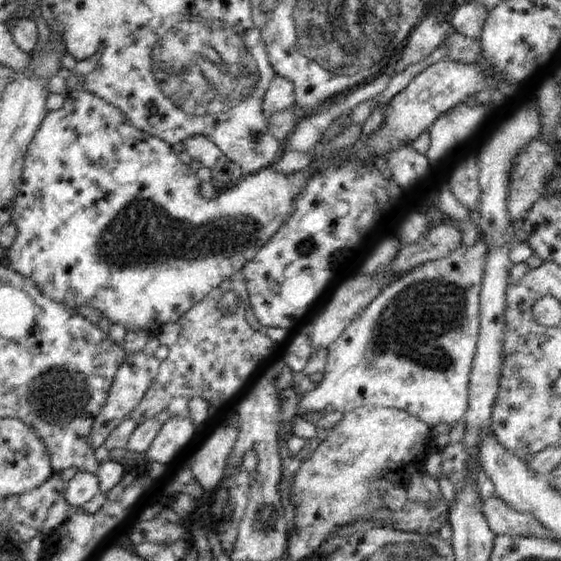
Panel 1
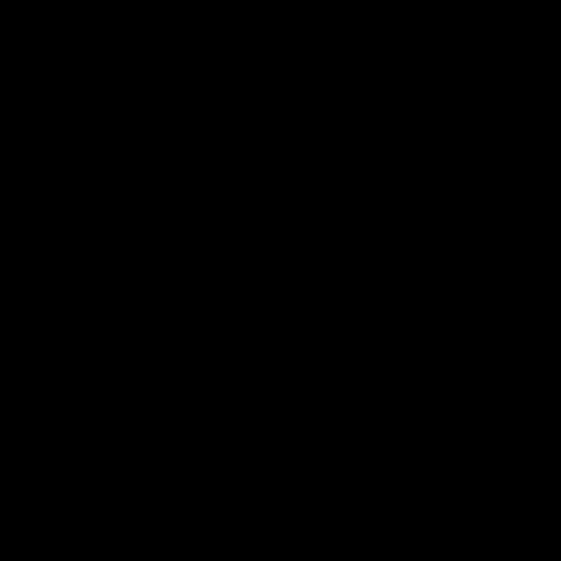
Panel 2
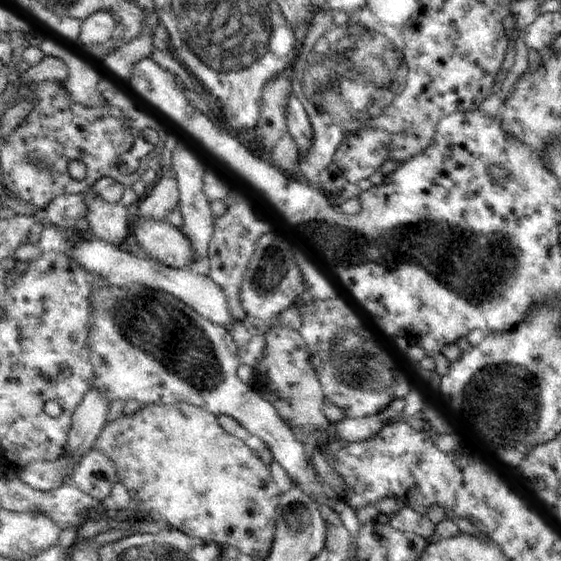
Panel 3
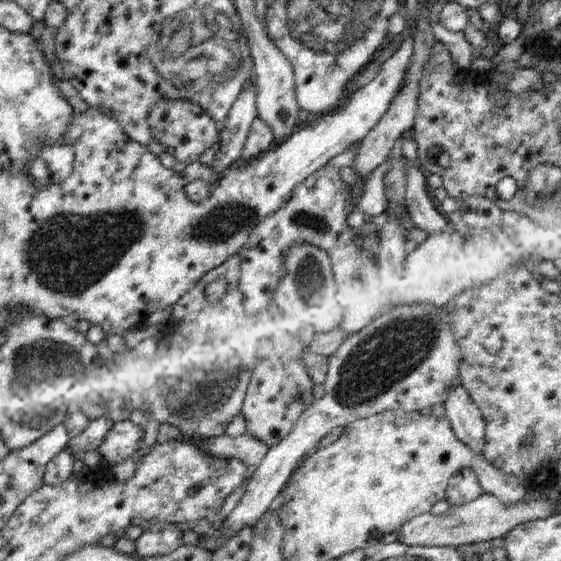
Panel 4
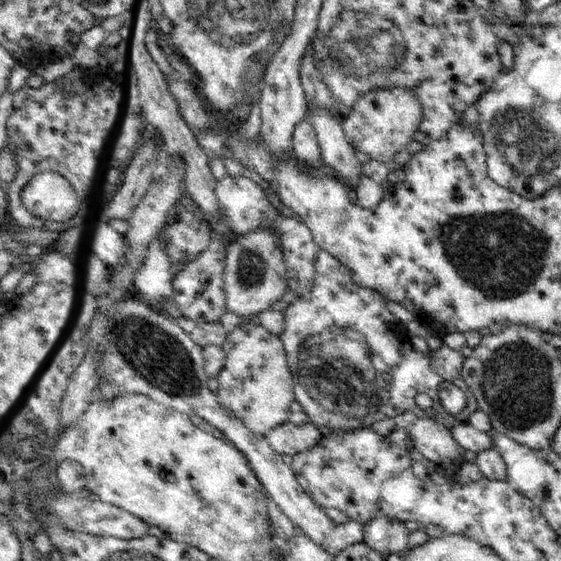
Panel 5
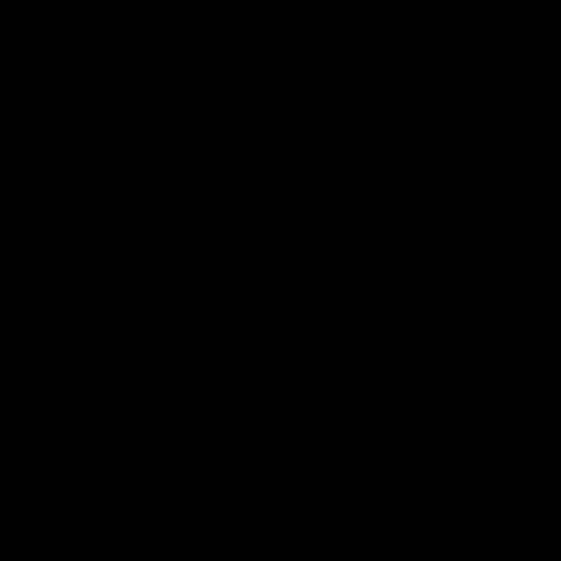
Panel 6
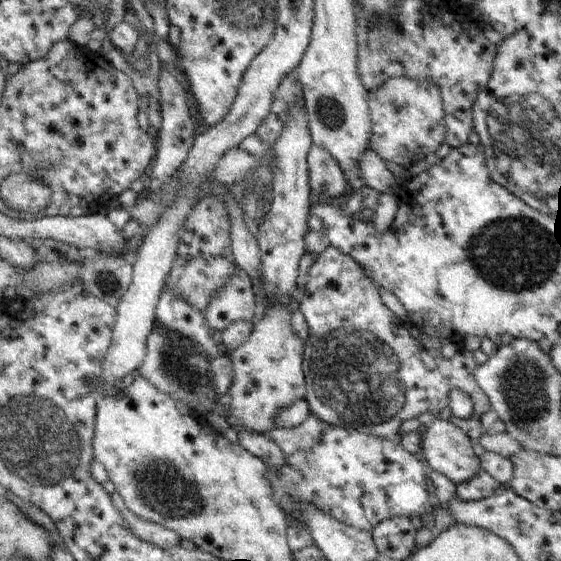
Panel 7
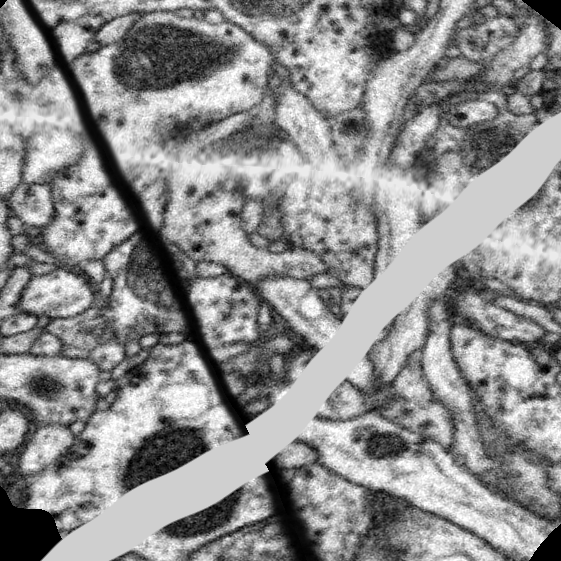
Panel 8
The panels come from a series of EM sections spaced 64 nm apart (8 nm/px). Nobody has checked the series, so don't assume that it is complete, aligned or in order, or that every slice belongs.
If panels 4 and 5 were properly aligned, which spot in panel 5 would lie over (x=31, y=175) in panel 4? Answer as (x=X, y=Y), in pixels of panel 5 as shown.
(x=531, y=175)

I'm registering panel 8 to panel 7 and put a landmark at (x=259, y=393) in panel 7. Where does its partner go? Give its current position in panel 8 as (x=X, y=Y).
(x=187, y=192)

